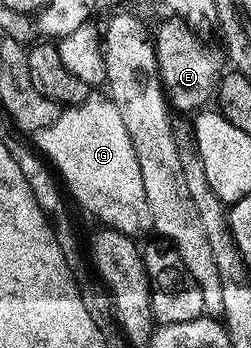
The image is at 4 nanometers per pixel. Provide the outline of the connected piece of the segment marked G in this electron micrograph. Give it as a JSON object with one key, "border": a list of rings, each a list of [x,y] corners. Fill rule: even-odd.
{"border":[[[90,93],[86,101],[65,106],[58,121],[35,132],[34,139],[39,154],[47,157],[58,172],[67,194],[72,194],[90,214],[97,215],[105,228],[136,237],[139,231],[152,227],[146,185],[142,185],[142,169],[130,133],[126,133],[118,105],[107,94]]]}

